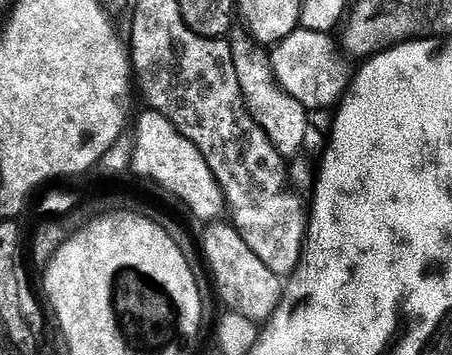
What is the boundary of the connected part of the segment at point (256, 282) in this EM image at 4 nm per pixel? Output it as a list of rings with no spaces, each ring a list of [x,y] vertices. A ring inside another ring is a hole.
[[[218,222],[205,229],[202,256],[210,267],[210,276],[218,287],[218,296],[235,312],[235,317],[254,326],[265,325],[274,316],[282,300],[283,281],[278,279],[243,243],[229,223]]]

